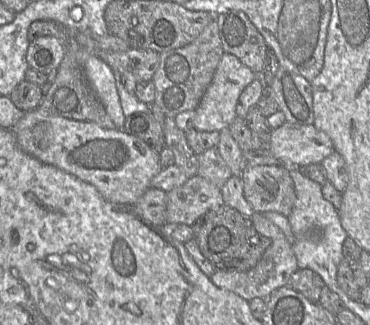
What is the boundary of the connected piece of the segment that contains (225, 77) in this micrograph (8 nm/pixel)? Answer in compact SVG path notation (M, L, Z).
M224 52L210 85L195 109L194 128L201 132L220 132L222 129L229 127L237 117L236 106L240 94L257 76L257 74L245 66L236 56Z

